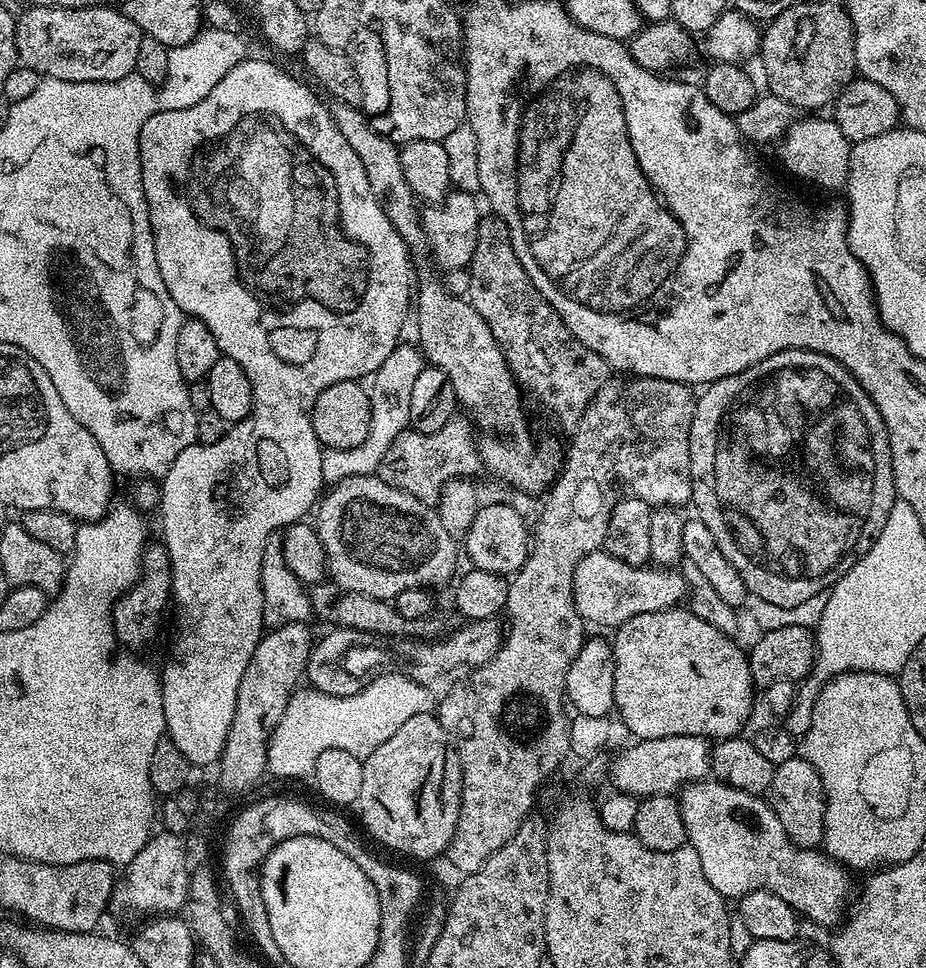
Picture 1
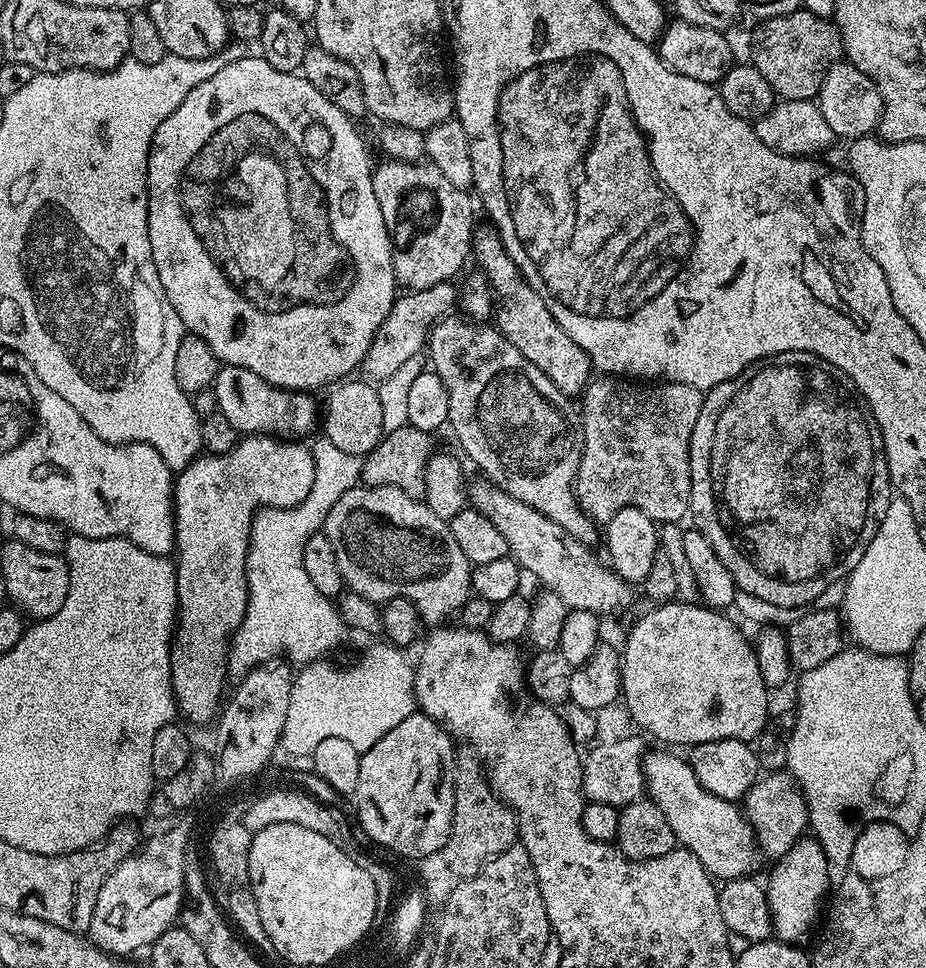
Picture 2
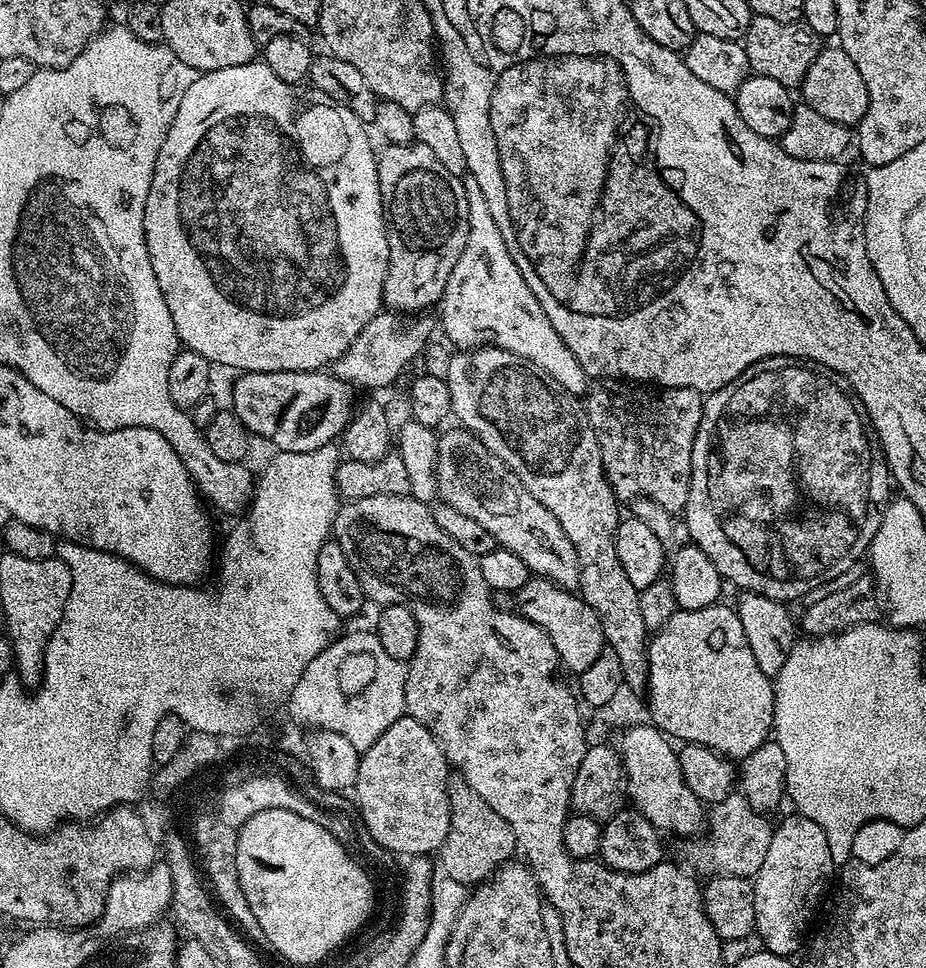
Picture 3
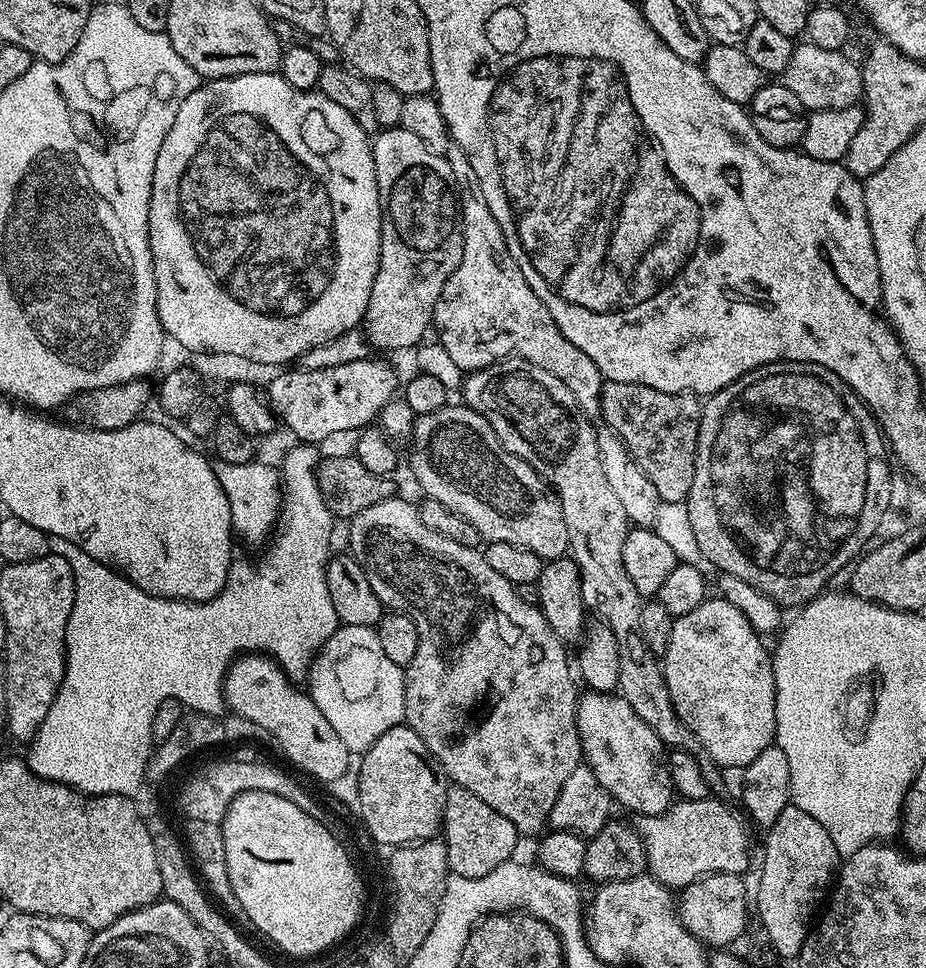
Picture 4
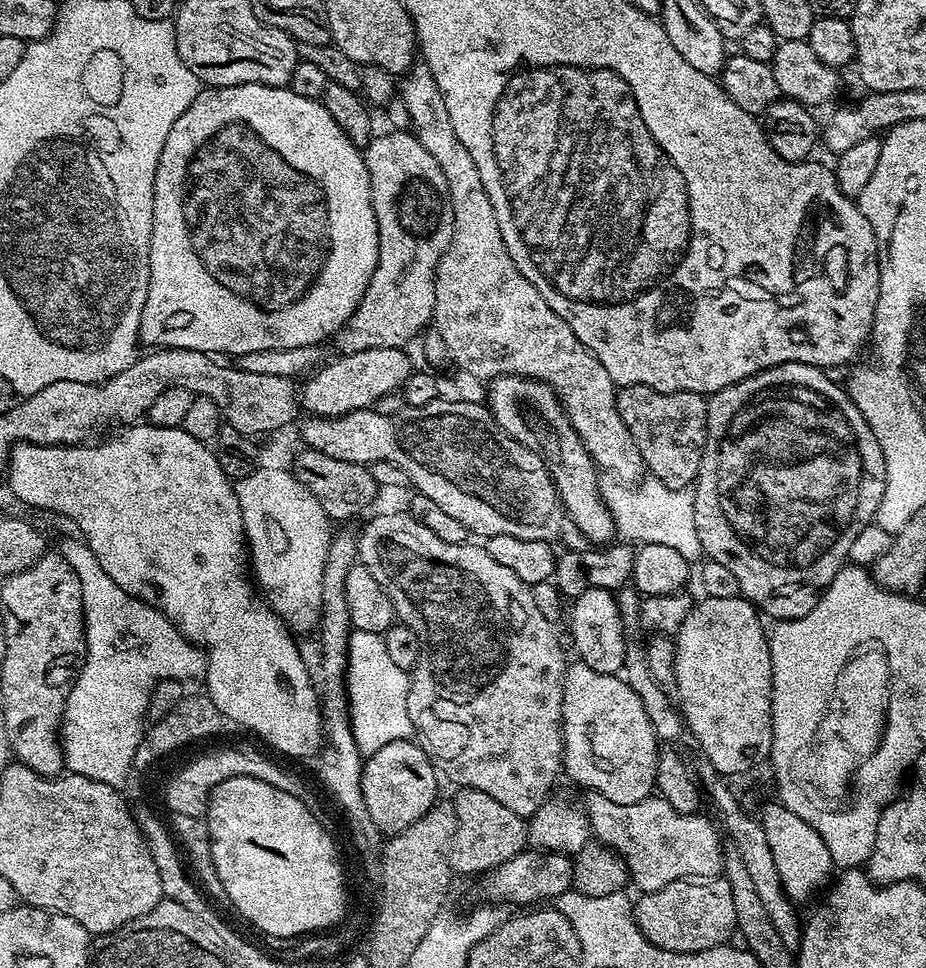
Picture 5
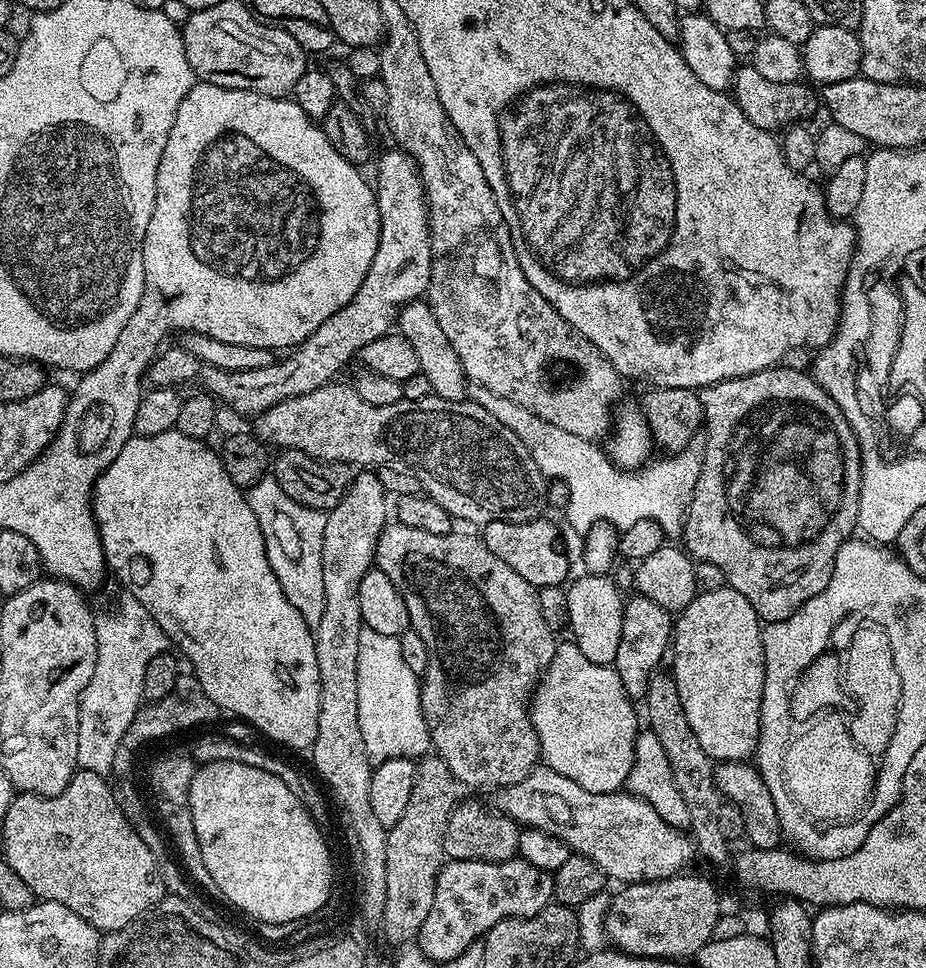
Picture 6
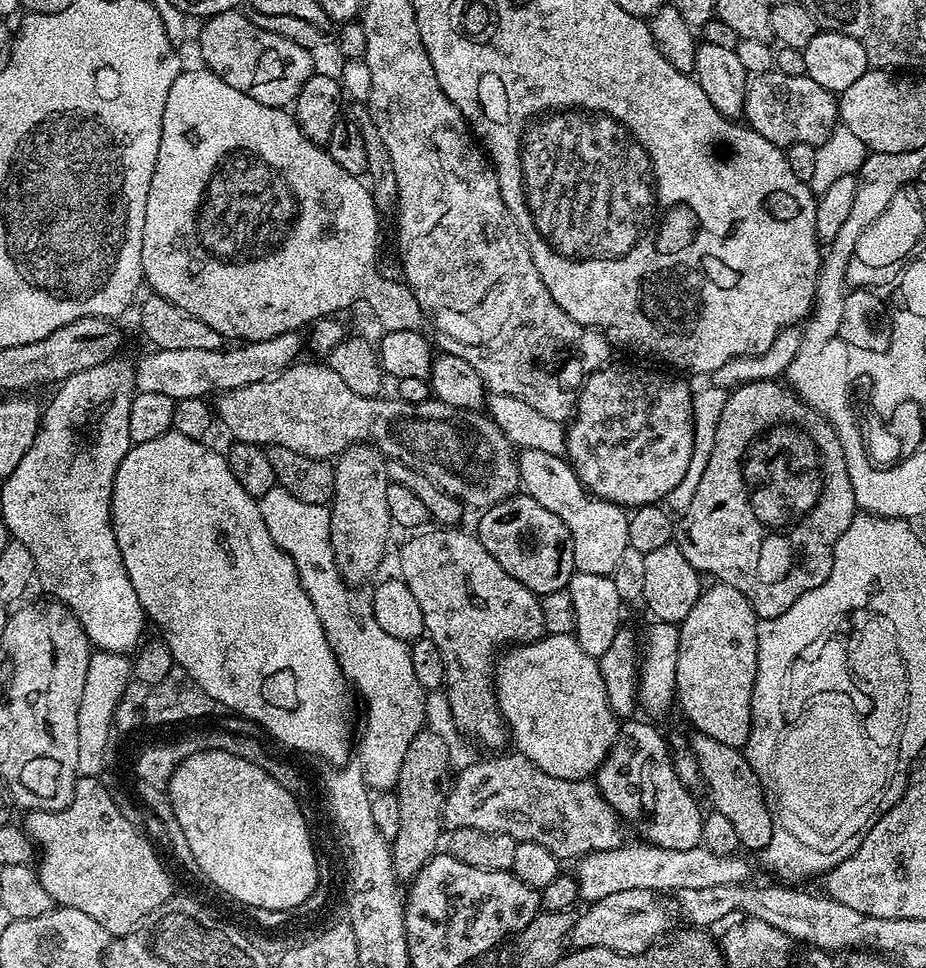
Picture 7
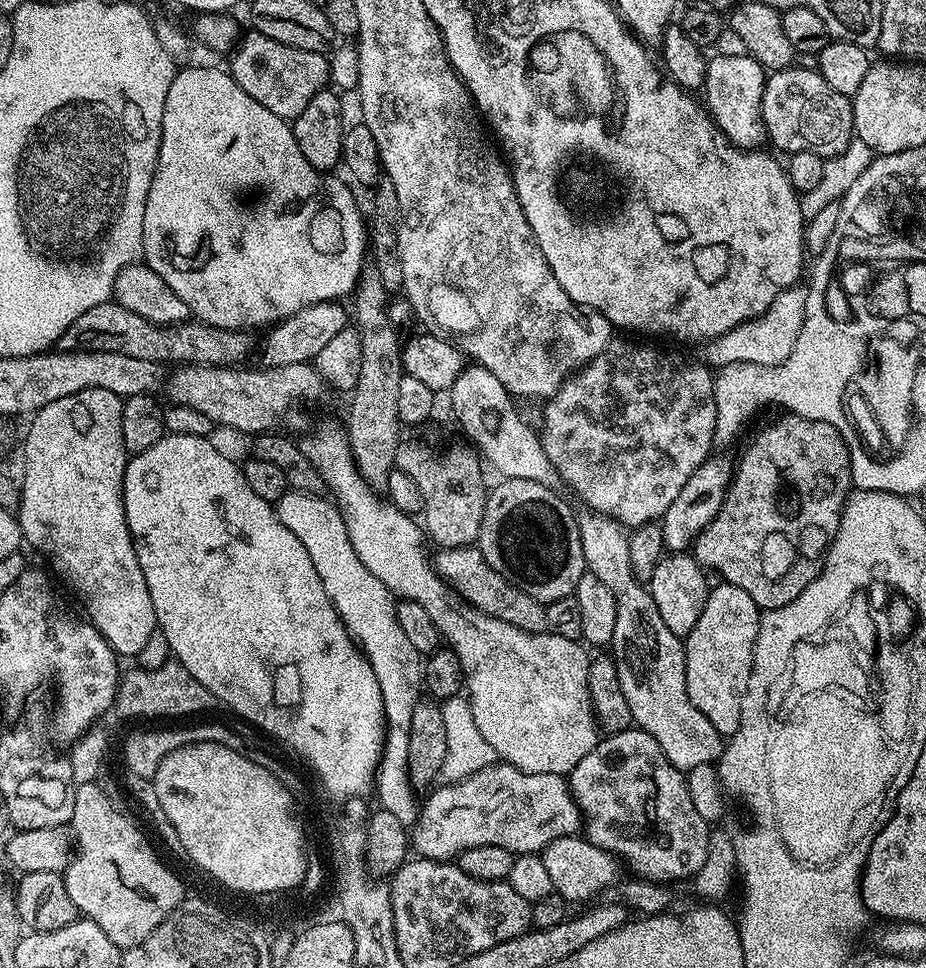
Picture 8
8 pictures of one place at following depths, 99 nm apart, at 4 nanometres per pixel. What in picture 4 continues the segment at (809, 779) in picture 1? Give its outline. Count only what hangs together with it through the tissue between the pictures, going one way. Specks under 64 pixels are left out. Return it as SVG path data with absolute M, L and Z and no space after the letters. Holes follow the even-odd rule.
M720 798L706 800L677 799L672 807L657 816L642 816L635 821L637 834L644 840L648 859L647 871L658 882L673 890L683 890L688 884L713 872L735 872L744 874L748 868L748 832L740 821L740 816L732 808L727 808Z

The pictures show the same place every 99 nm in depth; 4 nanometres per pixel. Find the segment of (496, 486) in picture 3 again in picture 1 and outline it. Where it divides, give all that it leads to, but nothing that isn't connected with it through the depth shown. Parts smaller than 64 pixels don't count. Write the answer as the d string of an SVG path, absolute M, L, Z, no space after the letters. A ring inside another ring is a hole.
M607 550L586 554L586 558L582 558L578 562L572 575L572 589L574 590L574 606L580 617L589 625L597 624L598 627L609 628L609 630L619 628L620 625L638 614L654 614L667 608L675 608L686 596L684 577L680 575L679 571L627 564L614 558Z

